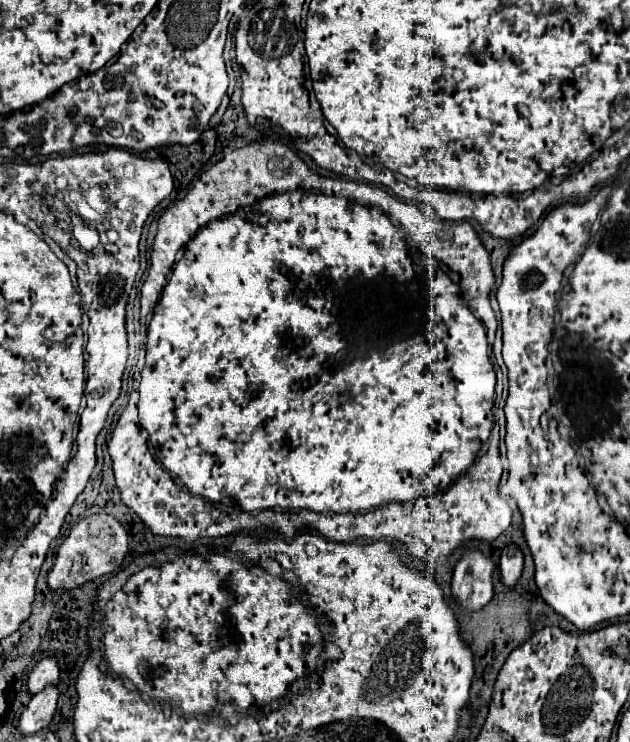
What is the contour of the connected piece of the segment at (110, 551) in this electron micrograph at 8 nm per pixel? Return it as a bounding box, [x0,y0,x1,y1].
[47,515,129,591]

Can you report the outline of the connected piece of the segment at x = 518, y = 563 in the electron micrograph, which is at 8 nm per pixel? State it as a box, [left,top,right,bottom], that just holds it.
[499,547,523,587]

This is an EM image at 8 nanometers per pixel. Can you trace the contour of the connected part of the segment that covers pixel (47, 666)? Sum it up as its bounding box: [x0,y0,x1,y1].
[29,659,59,695]

